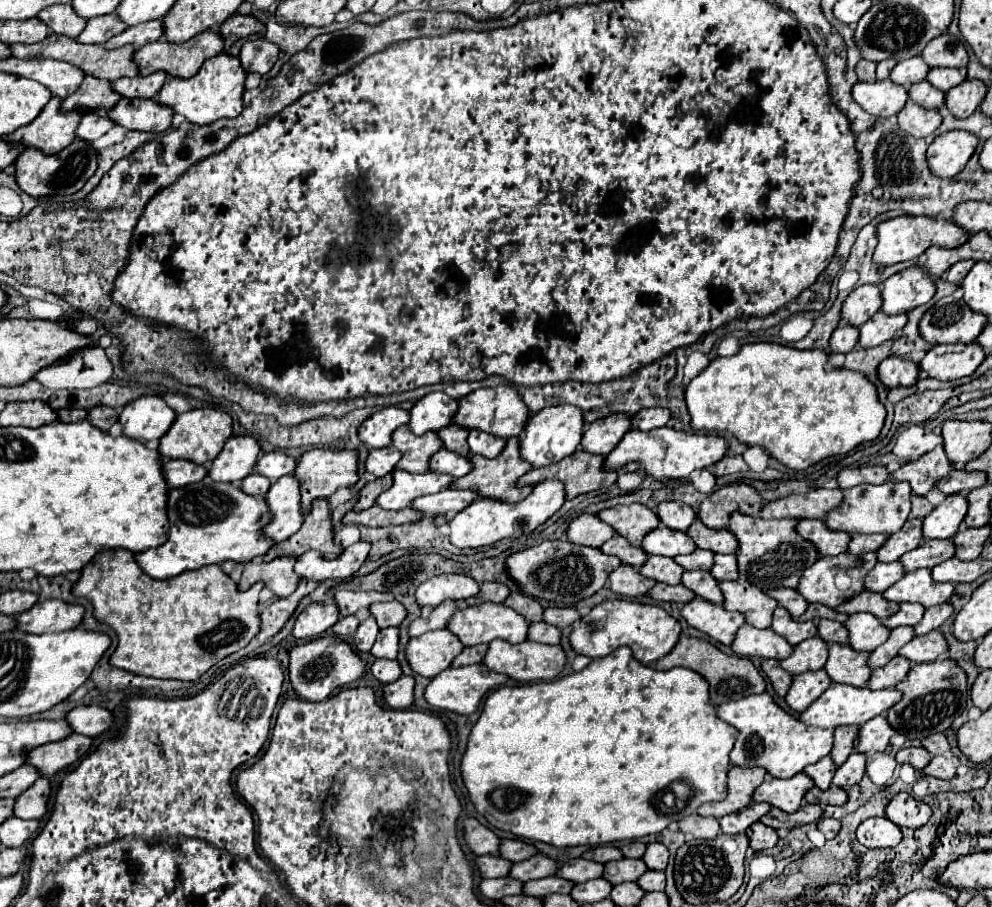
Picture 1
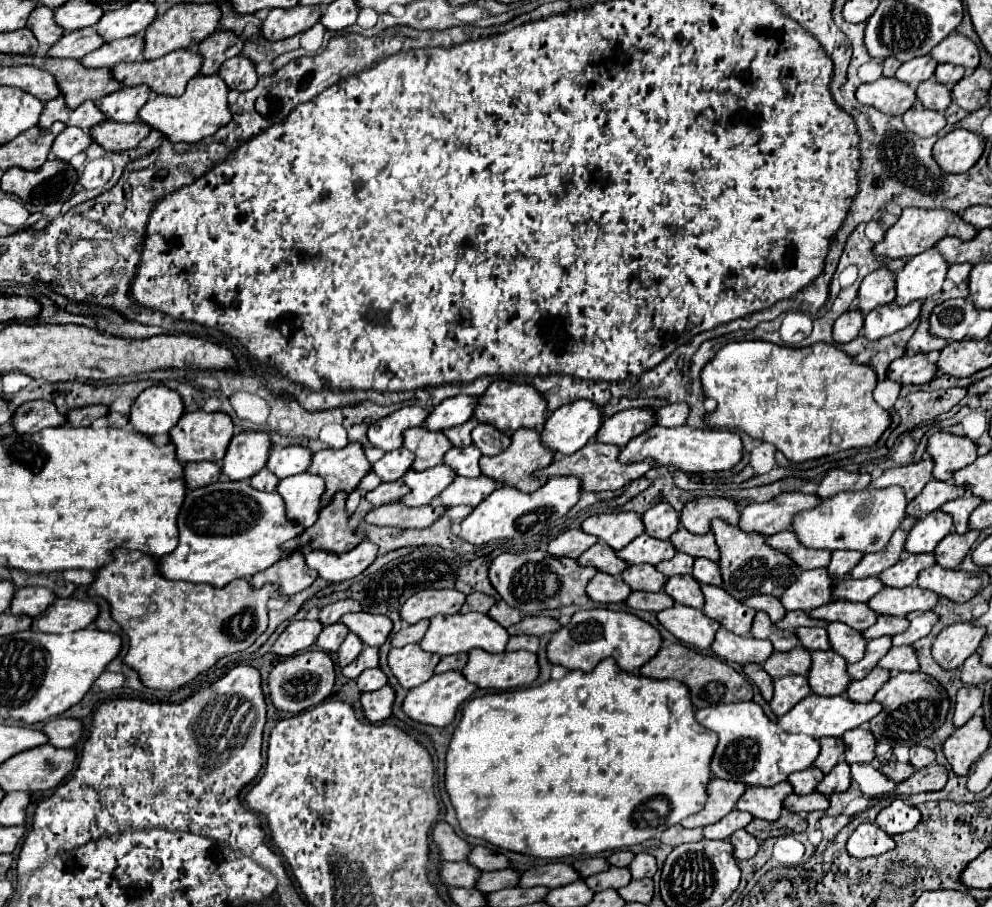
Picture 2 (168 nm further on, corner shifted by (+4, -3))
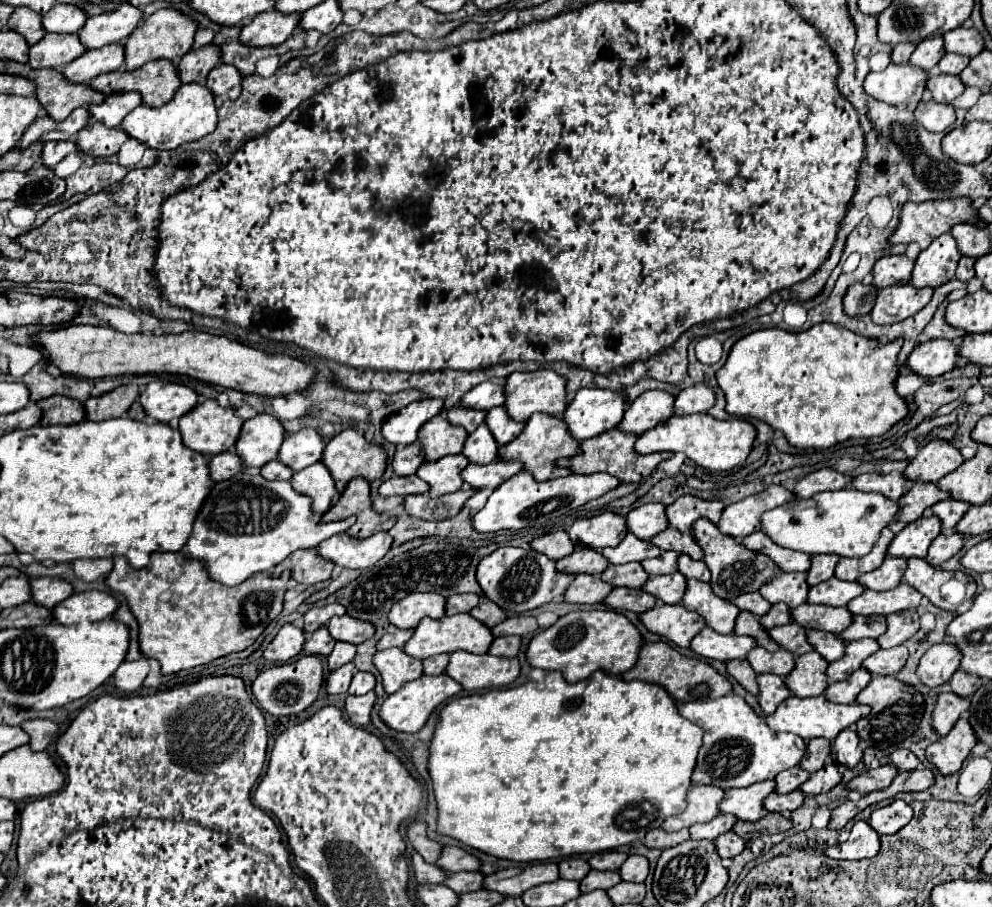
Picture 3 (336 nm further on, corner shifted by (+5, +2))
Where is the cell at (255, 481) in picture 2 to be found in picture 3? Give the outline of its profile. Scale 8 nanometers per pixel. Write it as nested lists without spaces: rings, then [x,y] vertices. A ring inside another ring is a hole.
[[[274,459],[274,461],[270,461],[270,463],[266,463],[264,467],[262,467],[262,477],[266,477],[266,479],[292,479],[292,475],[294,475],[294,471],[290,469],[290,467],[286,467],[282,461],[278,461],[278,459]]]

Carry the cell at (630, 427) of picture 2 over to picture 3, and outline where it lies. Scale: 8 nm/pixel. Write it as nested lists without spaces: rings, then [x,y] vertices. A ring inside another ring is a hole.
[[[646,391],[624,413],[618,429],[634,435],[642,435],[658,423],[674,415],[674,395],[666,391]]]

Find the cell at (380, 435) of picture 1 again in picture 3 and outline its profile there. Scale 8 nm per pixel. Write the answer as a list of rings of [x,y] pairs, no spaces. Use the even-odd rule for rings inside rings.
[[[420,399],[410,403],[406,409],[400,409],[400,413],[394,413],[386,419],[382,425],[382,433],[386,441],[392,441],[396,445],[410,445],[416,441],[420,427],[438,415],[444,409],[442,399]]]

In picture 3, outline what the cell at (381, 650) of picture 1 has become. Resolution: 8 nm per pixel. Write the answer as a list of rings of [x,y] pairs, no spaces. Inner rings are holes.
[[[348,663],[346,667],[340,667],[336,671],[332,671],[326,679],[326,687],[324,691],[328,695],[338,695],[338,693],[348,693],[348,685],[352,679],[352,671],[354,671],[354,663]]]

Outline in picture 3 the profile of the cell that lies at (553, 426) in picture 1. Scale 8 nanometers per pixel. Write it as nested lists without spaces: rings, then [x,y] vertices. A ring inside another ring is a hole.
[[[580,389],[568,403],[564,419],[574,439],[584,441],[614,429],[626,411],[626,393],[612,389]]]

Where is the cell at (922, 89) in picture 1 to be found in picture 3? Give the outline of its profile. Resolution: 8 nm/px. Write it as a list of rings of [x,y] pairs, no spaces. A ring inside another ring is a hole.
[[[936,75],[928,79],[928,89],[932,91],[936,103],[952,103],[952,99],[964,93],[966,85],[958,75]]]

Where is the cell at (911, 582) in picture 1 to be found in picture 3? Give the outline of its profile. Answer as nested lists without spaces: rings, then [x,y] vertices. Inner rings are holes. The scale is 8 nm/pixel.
[[[900,583],[890,591],[864,591],[860,597],[852,599],[846,609],[852,615],[890,615],[918,607],[920,599],[922,595],[918,591]]]

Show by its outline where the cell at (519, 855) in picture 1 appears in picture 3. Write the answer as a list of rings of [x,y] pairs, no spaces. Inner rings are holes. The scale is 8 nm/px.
[[[442,847],[442,853],[440,853],[436,865],[446,873],[478,871],[478,859],[460,847]]]

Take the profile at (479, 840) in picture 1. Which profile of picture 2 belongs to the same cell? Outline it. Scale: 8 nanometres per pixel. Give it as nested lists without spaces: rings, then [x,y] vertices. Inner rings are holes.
[[[437,822],[435,830],[433,830],[433,836],[435,836],[435,842],[441,848],[443,860],[449,860],[449,862],[465,860],[469,856],[469,852],[471,852],[469,842],[463,840],[463,838],[459,838],[455,834],[453,826],[447,824],[447,822]]]

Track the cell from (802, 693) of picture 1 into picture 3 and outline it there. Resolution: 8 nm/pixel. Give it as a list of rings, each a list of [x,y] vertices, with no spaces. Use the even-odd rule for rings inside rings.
[[[758,675],[758,705],[764,715],[770,715],[784,699],[790,697],[790,691],[784,687],[782,677],[774,675]]]

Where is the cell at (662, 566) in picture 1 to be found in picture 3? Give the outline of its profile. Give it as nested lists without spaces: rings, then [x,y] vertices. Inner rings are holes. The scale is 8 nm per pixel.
[[[626,563],[626,565],[608,565],[606,571],[600,575],[602,581],[610,583],[612,587],[630,587],[640,589],[646,583],[648,575],[640,563]]]

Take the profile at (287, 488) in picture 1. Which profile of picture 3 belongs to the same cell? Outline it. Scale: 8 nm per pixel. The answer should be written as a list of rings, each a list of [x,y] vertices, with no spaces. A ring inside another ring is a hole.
[[[322,461],[296,471],[292,477],[292,485],[298,493],[312,497],[314,511],[318,513],[326,513],[340,499],[340,493],[334,487],[334,479]]]

